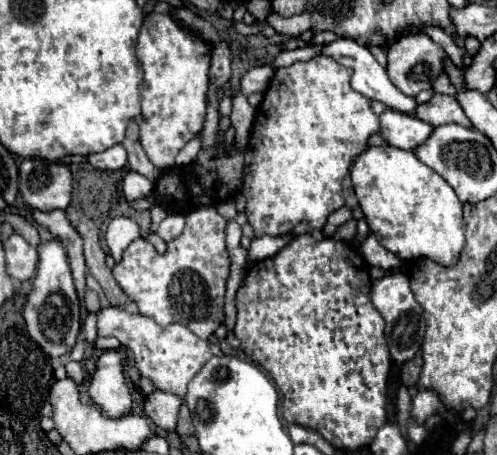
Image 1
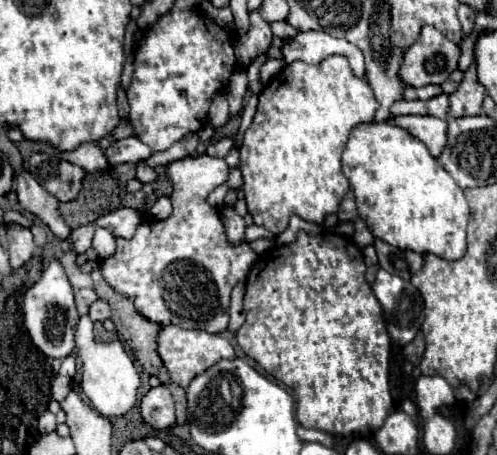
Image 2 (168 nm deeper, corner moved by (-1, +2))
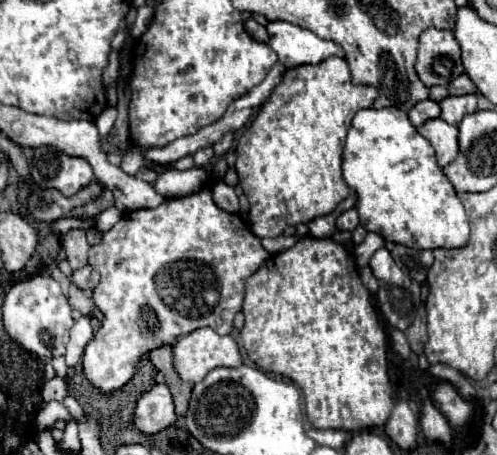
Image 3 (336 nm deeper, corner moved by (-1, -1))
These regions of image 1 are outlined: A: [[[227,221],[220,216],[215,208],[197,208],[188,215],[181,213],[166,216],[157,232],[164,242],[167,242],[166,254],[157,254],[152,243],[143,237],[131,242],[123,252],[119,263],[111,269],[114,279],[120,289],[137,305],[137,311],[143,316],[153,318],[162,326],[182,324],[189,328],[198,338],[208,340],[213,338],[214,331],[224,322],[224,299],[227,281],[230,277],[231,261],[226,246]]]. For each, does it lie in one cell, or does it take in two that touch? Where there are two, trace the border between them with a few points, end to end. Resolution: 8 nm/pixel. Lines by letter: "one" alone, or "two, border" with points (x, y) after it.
A: two, border (184, 216), (183, 229), (176, 237), (167, 242)

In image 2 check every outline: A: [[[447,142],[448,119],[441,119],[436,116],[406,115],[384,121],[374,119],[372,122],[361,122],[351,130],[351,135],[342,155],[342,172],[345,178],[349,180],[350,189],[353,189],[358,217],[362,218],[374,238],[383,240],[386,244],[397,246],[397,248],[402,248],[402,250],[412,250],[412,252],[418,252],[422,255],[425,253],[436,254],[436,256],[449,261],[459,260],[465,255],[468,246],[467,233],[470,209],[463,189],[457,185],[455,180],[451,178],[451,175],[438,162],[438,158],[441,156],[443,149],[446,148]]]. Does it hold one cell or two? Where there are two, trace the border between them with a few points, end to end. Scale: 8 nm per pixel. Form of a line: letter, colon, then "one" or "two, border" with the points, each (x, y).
A: two, border (393, 118), (399, 126), (404, 127), (416, 136), (437, 159)

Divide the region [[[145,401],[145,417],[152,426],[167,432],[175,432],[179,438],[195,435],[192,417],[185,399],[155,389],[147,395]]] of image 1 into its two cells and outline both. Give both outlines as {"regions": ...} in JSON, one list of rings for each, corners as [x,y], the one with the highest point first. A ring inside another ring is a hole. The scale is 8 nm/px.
{"regions":[[[[155,389],[147,395],[145,401],[145,417],[150,424],[167,432],[174,432],[180,407],[185,403],[185,399]]],[[[183,403],[182,407],[180,407],[180,413],[177,418],[177,424],[174,432],[177,433],[177,437],[179,438],[191,436],[191,434],[195,435],[192,417],[190,415],[189,408],[187,408],[185,403]]]]}

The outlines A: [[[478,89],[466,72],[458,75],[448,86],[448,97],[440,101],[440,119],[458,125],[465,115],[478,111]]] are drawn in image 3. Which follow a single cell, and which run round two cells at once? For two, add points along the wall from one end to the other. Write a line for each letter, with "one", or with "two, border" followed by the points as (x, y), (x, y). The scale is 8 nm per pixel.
A: two, border (476, 93), (468, 92), (448, 96)

